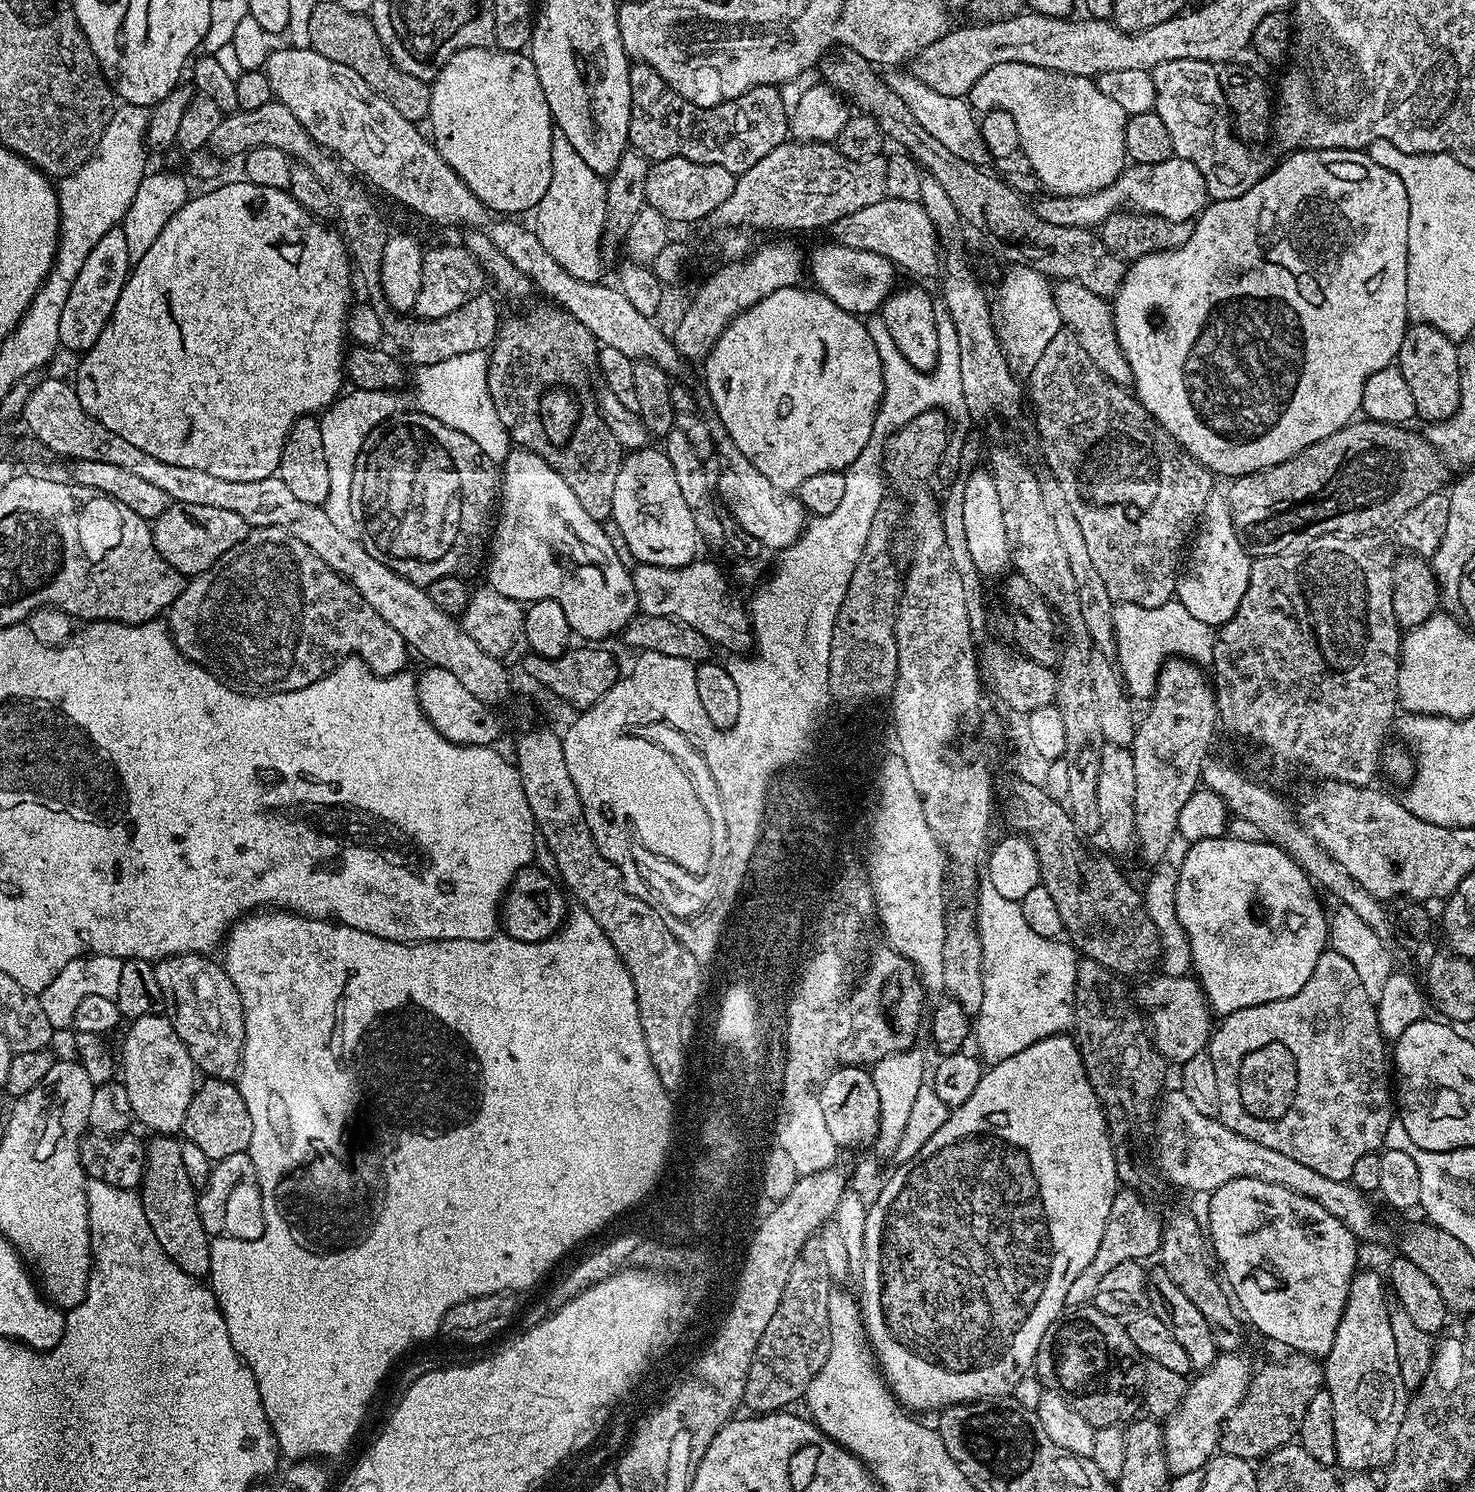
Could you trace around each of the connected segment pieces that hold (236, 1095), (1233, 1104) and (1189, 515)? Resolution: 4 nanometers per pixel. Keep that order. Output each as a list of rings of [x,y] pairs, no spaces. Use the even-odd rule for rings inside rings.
[[[205,1079],[195,1089],[189,1108],[186,1110],[182,1136],[184,1140],[194,1142],[202,1154],[213,1162],[230,1158],[230,1154],[242,1154],[250,1146],[250,1134],[254,1126],[250,1122],[250,1110],[242,1098],[239,1087],[231,1080]]]
[[[1325,950],[1325,952],[1322,954],[1322,958],[1318,958],[1318,962],[1314,966],[1314,974],[1310,978],[1310,982],[1306,982],[1306,986],[1302,986],[1302,990],[1298,990],[1298,994],[1294,994],[1290,998],[1282,998],[1278,1002],[1266,1002],[1265,1004],[1259,1004],[1258,1006],[1250,1006],[1249,1008],[1243,1008],[1242,1010],[1238,1010],[1237,1012],[1232,1012],[1230,1013],[1229,1016],[1223,1017],[1223,1019],[1221,1019],[1219,1023],[1215,1025],[1214,1031],[1212,1033],[1212,1038],[1211,1040],[1208,1041],[1206,1054],[1209,1056],[1209,1058],[1213,1060],[1215,1077],[1218,1078],[1218,1102],[1220,1103],[1220,1112],[1218,1115],[1218,1119],[1220,1119],[1221,1122],[1223,1122],[1223,1124],[1225,1124],[1227,1128],[1229,1128],[1230,1130],[1234,1130],[1238,1134],[1242,1134],[1242,1138],[1250,1138],[1254,1142],[1262,1142],[1262,1146],[1270,1146],[1270,1150],[1278,1150],[1278,1154],[1286,1154],[1286,1158],[1294,1158],[1296,1159],[1297,1162],[1303,1162],[1304,1165],[1310,1166],[1310,1170],[1318,1170],[1318,1174],[1322,1174],[1325,1178],[1334,1178],[1335,1180],[1351,1181],[1352,1171],[1354,1170],[1354,1165],[1356,1165],[1356,1163],[1358,1162],[1358,1158],[1362,1158],[1362,1154],[1370,1154],[1371,1152],[1380,1152],[1381,1149],[1385,1147],[1386,1141],[1388,1139],[1388,1127],[1390,1126],[1390,1122],[1394,1118],[1394,1092],[1393,1089],[1392,1092],[1390,1089],[1388,1089],[1388,1076],[1390,1080],[1390,1052],[1389,1049],[1387,1052],[1387,1050],[1384,1049],[1384,1047],[1386,1047],[1386,1041],[1384,1039],[1384,1035],[1380,1033],[1380,1027],[1378,1026],[1378,1014],[1376,1013],[1376,1000],[1371,998],[1370,995],[1366,994],[1366,989],[1364,986],[1362,986],[1362,981],[1360,978],[1358,978],[1358,973],[1356,970],[1354,970],[1354,965],[1349,961],[1349,959],[1344,958],[1342,954],[1338,954],[1333,950]],[[1262,1040],[1288,1040],[1288,1044],[1290,1044],[1288,1048],[1290,1048],[1292,1052],[1296,1050],[1296,1052],[1300,1052],[1300,1054],[1304,1054],[1306,1050],[1320,1050],[1320,1060],[1324,1060],[1324,1058],[1326,1058],[1326,1054],[1328,1054],[1328,1060],[1332,1060],[1332,1072],[1336,1072],[1336,1074],[1334,1074],[1334,1078],[1336,1078],[1336,1090],[1338,1090],[1338,1092],[1336,1092],[1336,1100],[1338,1100],[1338,1104],[1322,1104],[1322,1110],[1320,1110],[1320,1108],[1316,1110],[1316,1114],[1314,1114],[1314,1120],[1312,1120],[1312,1122],[1294,1122],[1294,1118],[1284,1118],[1284,1120],[1280,1120],[1280,1118],[1284,1116],[1284,1112],[1282,1112],[1280,1116],[1274,1116],[1274,1118],[1264,1118],[1264,1116],[1256,1116],[1256,1114],[1254,1114],[1254,1116],[1248,1116],[1248,1114],[1244,1112],[1244,1108],[1242,1108],[1240,1100],[1238,1100],[1238,1094],[1236,1094],[1236,1062],[1238,1062],[1238,1058],[1240,1058],[1240,1056],[1238,1056],[1238,1052],[1244,1052],[1244,1050],[1256,1048],[1256,1042],[1262,1042]]]
[[[1063,330],[1051,339],[1042,353],[1042,358],[1026,374],[1026,396],[1030,401],[1031,411],[1032,408],[1036,411],[1036,428],[1040,431],[1040,444],[1044,447],[1045,458],[1048,459],[1047,471],[1055,476],[1056,481],[1062,486],[1062,490],[1070,502],[1070,510],[1074,510],[1074,518],[1078,518],[1078,527],[1082,530],[1082,538],[1086,538],[1090,559],[1094,561],[1094,570],[1098,570],[1098,574],[1102,574],[1102,582],[1106,582],[1106,590],[1111,594],[1113,601],[1143,608],[1167,604],[1176,595],[1176,577],[1182,568],[1182,553],[1197,527],[1201,514],[1204,513],[1206,502],[1214,494],[1213,472],[1199,464],[1161,424],[1156,423],[1156,419],[1148,414],[1140,401],[1125,385],[1108,380],[1106,374],[1102,374],[1102,370],[1098,370],[1098,366],[1094,366],[1094,362],[1090,362],[1090,354],[1086,354],[1086,350],[1082,350],[1082,342],[1078,342],[1078,338],[1073,332]]]

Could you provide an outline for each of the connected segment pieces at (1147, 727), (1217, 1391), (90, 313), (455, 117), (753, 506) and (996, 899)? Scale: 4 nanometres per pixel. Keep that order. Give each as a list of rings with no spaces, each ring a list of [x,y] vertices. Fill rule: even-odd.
[[[1183,658],[1165,659],[1160,676],[1156,679],[1156,691],[1151,697],[1152,705],[1148,713],[1136,725],[1136,733],[1130,745],[1134,758],[1134,783],[1138,790],[1134,790],[1134,837],[1135,847],[1140,848],[1140,856],[1148,863],[1155,866],[1165,859],[1172,839],[1177,839],[1180,827],[1178,818],[1182,814],[1182,806],[1190,802],[1197,788],[1201,787],[1200,775],[1206,761],[1209,759],[1208,751],[1212,748],[1212,739],[1216,736],[1220,711],[1216,709],[1216,693],[1209,677],[1204,677],[1205,669],[1191,660]]]
[[[1220,1352],[1209,1368],[1203,1369],[1200,1376],[1188,1385],[1188,1392],[1172,1416],[1163,1425],[1164,1453],[1168,1471],[1172,1476],[1187,1472],[1200,1472],[1212,1459],[1220,1443],[1220,1429],[1224,1421],[1242,1402],[1254,1375],[1254,1364],[1240,1352]]]
[[[117,226],[106,230],[106,234],[102,234],[101,240],[94,245],[94,250],[90,250],[86,262],[82,262],[82,270],[78,270],[74,286],[70,286],[70,295],[66,298],[58,325],[61,349],[69,348],[75,354],[83,354],[91,350],[94,342],[98,342],[114,314],[114,306],[118,306],[118,294],[122,294],[126,286],[133,263],[122,228]]]
[[[467,48],[461,52],[456,52],[450,62],[435,80],[430,84],[432,93],[430,94],[430,110],[426,117],[427,123],[432,123],[430,139],[442,154],[442,158],[459,174],[462,182],[474,192],[482,201],[485,209],[496,211],[496,214],[516,214],[512,212],[531,213],[536,205],[542,202],[542,194],[546,194],[546,186],[550,186],[550,150],[552,149],[552,133],[554,125],[550,106],[546,102],[546,94],[542,94],[542,82],[538,82],[538,70],[534,70],[534,62],[531,55],[519,52],[497,52],[494,48]]]
[[[712,418],[707,421],[708,430],[712,435],[712,443],[715,451],[720,452],[722,459],[728,463],[728,476],[724,480],[724,500],[732,511],[731,519],[746,534],[758,538],[758,542],[765,549],[774,548],[781,550],[791,546],[799,538],[804,529],[806,513],[795,495],[779,492],[768,478],[734,446],[734,442],[728,437],[728,431],[719,418]]]
[[[981,883],[978,896],[979,892],[978,927],[982,942],[980,954],[984,957],[984,993],[982,1010],[974,1020],[974,1044],[976,1040],[983,1063],[991,1066],[1006,1058],[1014,1058],[1014,1054],[1026,1050],[1026,1046],[1034,1046],[1034,1042],[1042,1038],[1067,1033],[1075,1025],[1078,953],[1063,939],[1047,940],[1034,934],[1034,930],[1026,926],[1026,918],[1022,918],[1019,903],[998,894],[992,884]]]

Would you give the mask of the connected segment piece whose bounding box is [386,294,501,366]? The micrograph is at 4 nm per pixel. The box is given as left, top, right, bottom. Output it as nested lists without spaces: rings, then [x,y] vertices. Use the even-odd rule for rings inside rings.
[[[473,294],[458,310],[446,314],[446,318],[420,320],[418,330],[408,330],[403,319],[392,318],[386,324],[386,336],[404,351],[405,361],[413,360],[413,365],[446,362],[446,358],[458,358],[462,354],[474,354],[491,349],[496,341],[501,317],[496,316],[496,304],[485,294]],[[408,359],[408,360],[407,360]]]

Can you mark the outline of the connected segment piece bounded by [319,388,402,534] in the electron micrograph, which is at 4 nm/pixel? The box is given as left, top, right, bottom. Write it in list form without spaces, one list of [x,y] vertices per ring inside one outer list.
[[[352,388],[333,402],[332,407],[324,409],[319,417],[322,447],[326,450],[326,467],[330,473],[330,492],[326,494],[326,502],[322,507],[326,510],[326,518],[330,518],[330,522],[334,522],[334,526],[338,526],[342,534],[353,534],[358,528],[354,510],[350,506],[350,482],[354,482],[354,462],[358,462],[362,442],[366,442],[368,435],[401,411],[402,405],[396,395],[392,390]]]

